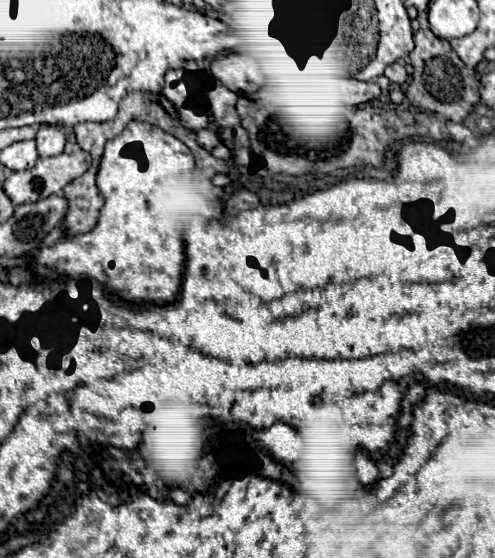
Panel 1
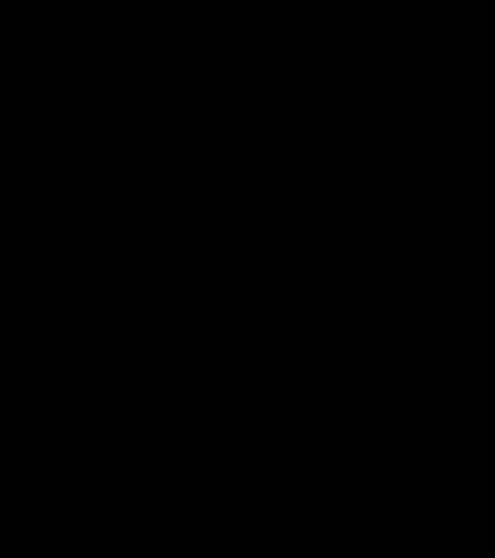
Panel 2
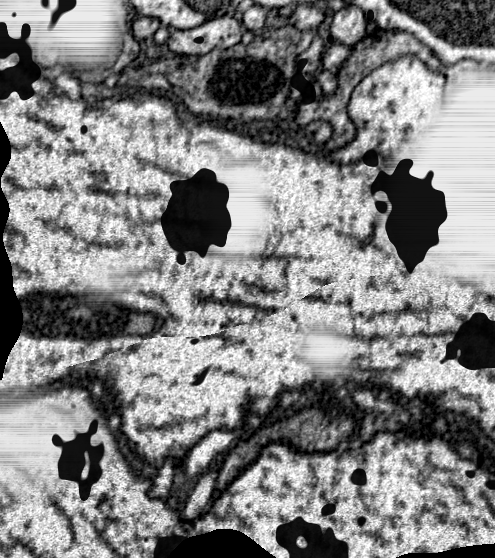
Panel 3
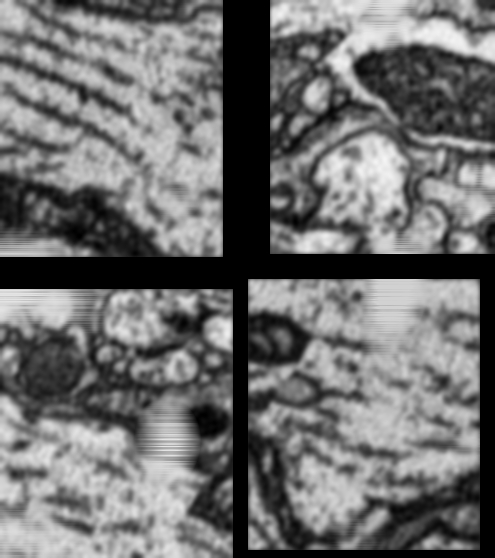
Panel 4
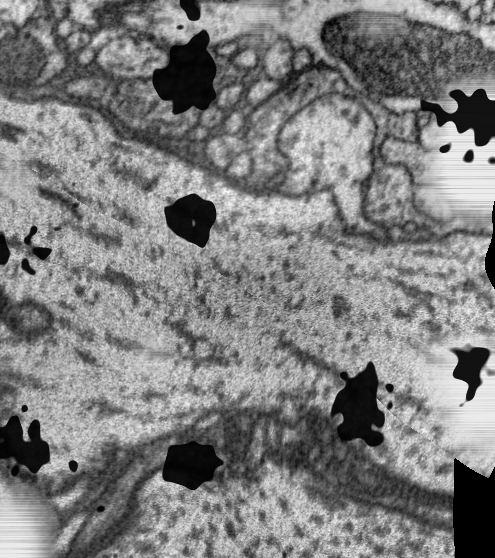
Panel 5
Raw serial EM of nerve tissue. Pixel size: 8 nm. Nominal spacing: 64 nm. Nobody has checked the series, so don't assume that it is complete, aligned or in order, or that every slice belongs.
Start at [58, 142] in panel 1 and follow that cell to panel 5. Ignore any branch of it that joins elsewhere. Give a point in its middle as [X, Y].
[430, 136]

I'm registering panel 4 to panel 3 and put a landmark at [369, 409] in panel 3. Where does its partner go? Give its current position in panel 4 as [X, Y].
[33, 201]

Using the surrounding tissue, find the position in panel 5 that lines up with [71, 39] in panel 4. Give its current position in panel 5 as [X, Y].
[330, 271]

